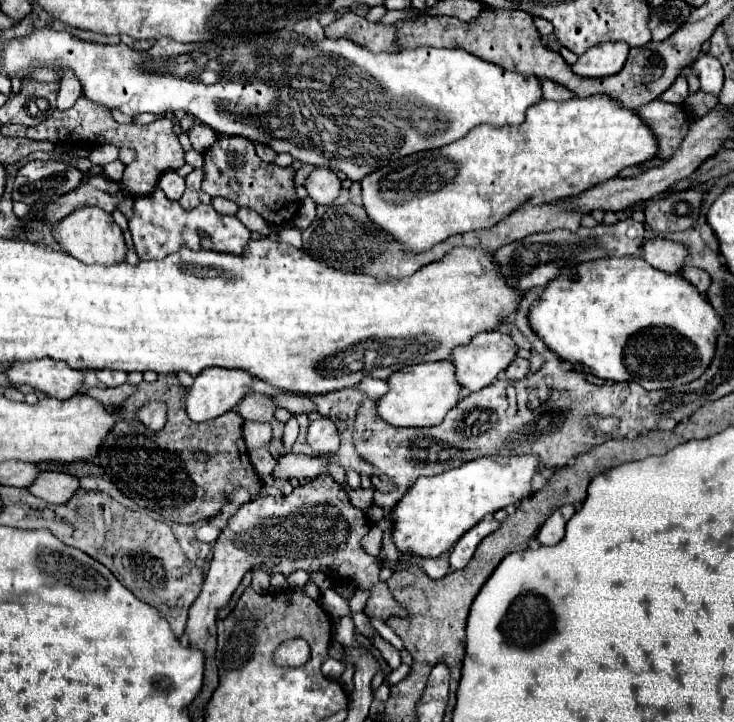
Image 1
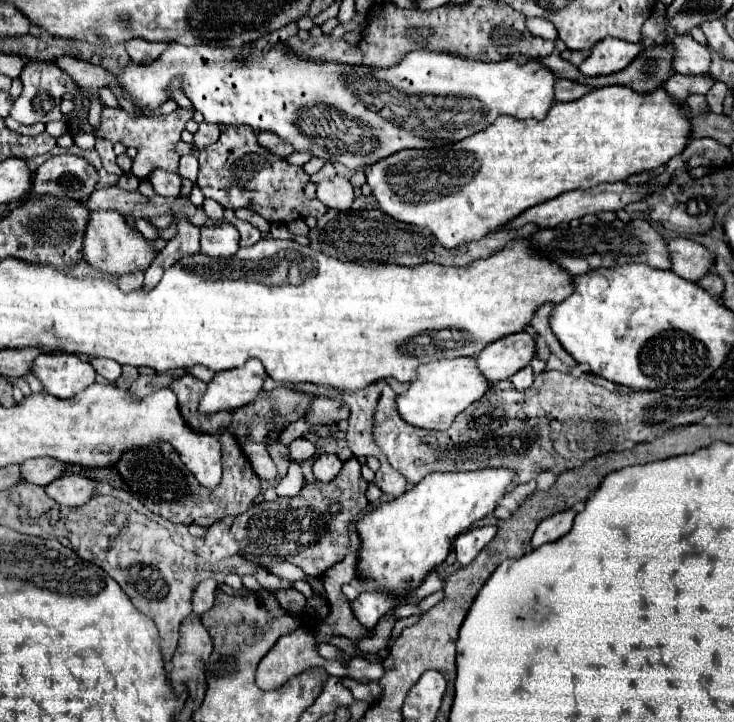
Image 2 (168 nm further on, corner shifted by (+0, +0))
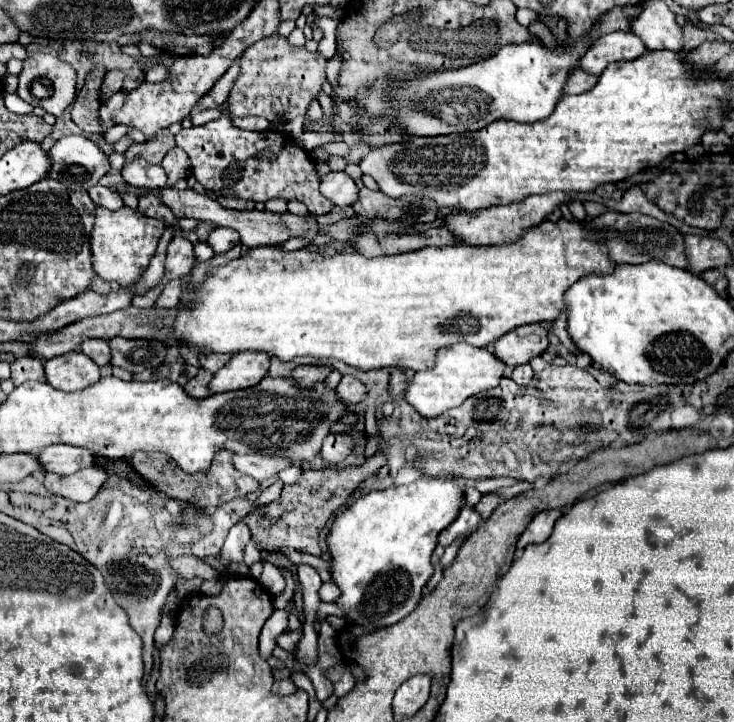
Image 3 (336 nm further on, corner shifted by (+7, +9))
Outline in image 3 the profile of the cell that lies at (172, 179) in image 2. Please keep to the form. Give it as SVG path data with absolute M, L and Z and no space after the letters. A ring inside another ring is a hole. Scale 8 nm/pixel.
M133 159L131 163L125 163L121 169L121 175L125 183L137 185L137 187L165 187L167 185L167 173L161 165L147 163L145 159Z

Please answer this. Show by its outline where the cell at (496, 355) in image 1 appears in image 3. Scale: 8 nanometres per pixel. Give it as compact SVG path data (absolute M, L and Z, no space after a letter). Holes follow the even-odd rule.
M541 323L521 325L505 333L503 337L499 337L489 349L505 365L517 367L517 365L529 363L535 355L541 355L547 349L549 345L547 331L549 331L549 325L543 327Z

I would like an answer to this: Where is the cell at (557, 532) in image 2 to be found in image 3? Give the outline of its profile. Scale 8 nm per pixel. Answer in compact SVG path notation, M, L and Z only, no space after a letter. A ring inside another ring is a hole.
M553 509L553 511L543 511L539 513L537 517L533 517L533 521L527 525L527 529L523 531L523 535L519 537L517 541L517 547L525 547L529 543L543 543L551 531L553 531L553 525L555 521L561 517L561 511L559 509Z

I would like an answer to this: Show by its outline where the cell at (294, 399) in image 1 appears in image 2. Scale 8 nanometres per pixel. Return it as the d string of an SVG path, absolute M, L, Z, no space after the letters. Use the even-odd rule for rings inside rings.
M316 398L312 402L312 408L304 416L312 426L320 424L334 424L340 420L346 420L350 416L350 408L342 404L340 400L330 400L330 398Z

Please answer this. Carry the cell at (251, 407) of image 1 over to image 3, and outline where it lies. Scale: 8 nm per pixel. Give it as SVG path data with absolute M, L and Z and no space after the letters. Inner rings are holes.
M303 365L291 371L291 379L297 381L301 389L313 389L315 383L323 383L325 377L331 373L331 367L313 367L313 365Z

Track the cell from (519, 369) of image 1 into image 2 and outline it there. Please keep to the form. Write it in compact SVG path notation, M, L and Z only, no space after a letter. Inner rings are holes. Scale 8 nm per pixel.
M526 366L526 368L518 370L518 372L510 378L510 382L512 382L518 390L526 390L526 388L532 386L532 382L534 382L534 372L532 372L532 368Z

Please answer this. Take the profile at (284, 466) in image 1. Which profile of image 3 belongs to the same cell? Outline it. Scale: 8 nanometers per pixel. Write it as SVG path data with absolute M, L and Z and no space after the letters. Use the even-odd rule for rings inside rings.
M335 433L335 435L327 435L319 455L321 455L321 459L325 463L339 463L351 453L353 447L355 447L355 443L353 443L353 439L349 435Z

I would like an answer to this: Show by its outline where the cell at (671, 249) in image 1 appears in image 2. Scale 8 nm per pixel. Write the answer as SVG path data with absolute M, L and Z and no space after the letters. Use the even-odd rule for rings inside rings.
M676 238L668 242L668 248L672 256L674 274L690 282L698 282L704 274L712 272L714 252L706 250L702 244L688 240L688 238Z

